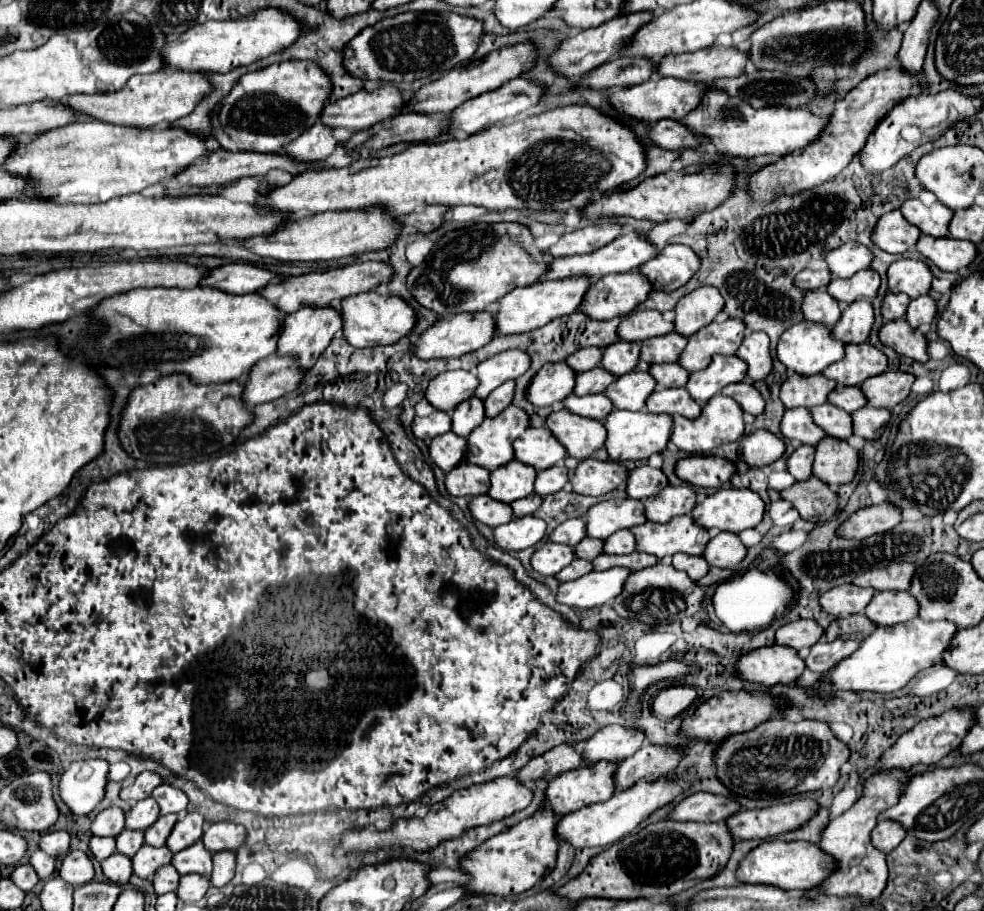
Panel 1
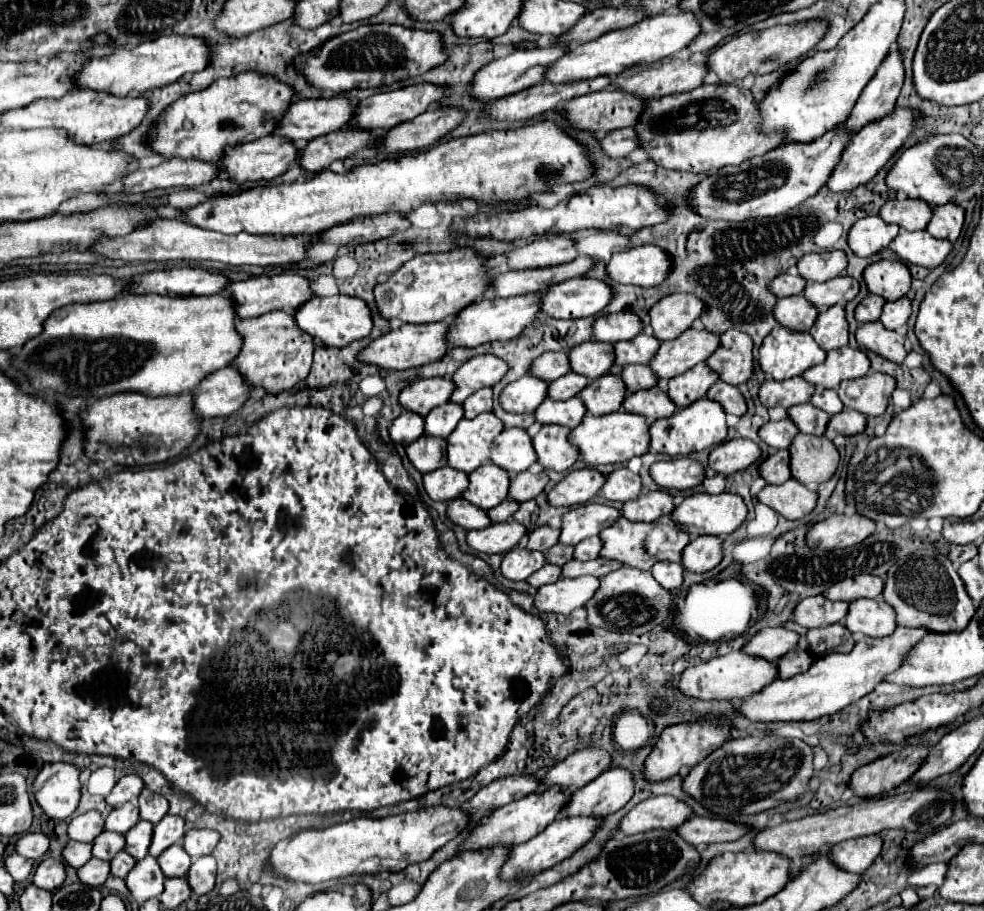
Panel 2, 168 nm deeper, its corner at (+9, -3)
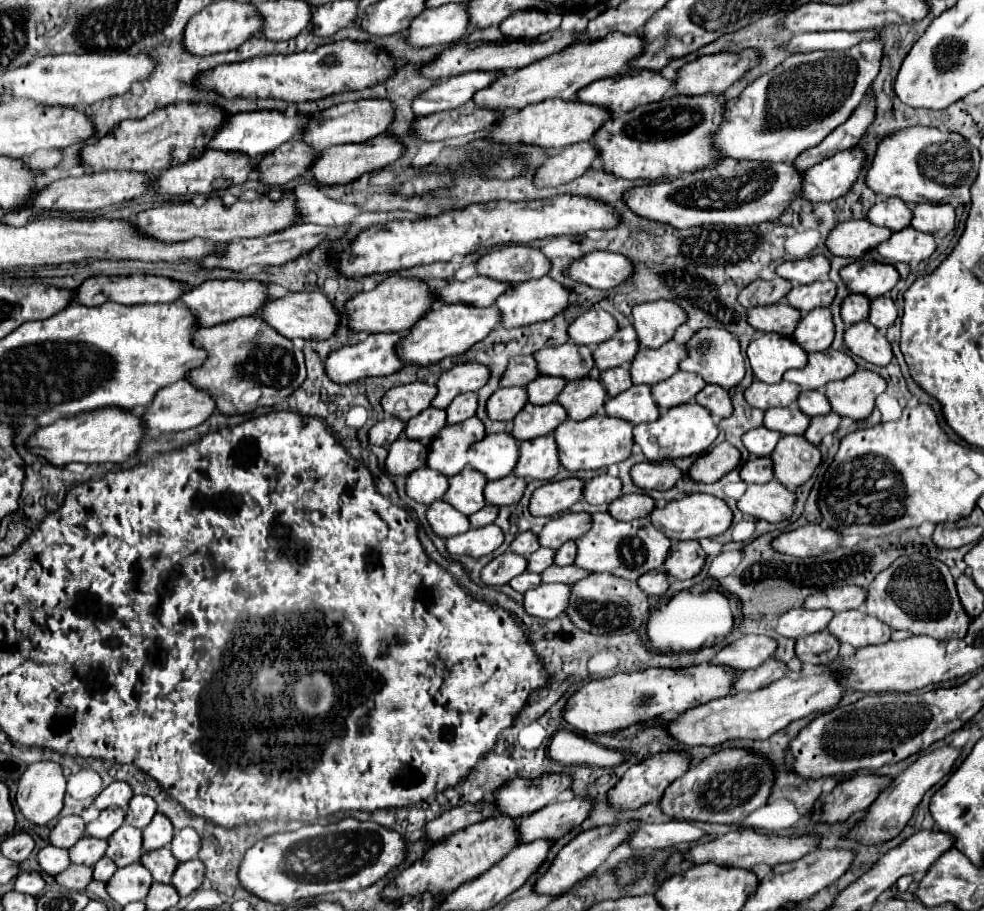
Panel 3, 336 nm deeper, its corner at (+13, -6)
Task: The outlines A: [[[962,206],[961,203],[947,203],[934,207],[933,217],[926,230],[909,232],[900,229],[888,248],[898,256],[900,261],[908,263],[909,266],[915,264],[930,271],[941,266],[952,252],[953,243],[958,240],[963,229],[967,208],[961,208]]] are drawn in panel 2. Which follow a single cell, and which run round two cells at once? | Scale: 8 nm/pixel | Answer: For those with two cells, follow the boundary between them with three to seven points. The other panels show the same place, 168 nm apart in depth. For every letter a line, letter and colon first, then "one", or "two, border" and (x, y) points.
A: two, border (926, 230), (930, 235), (948, 239), (952, 243)

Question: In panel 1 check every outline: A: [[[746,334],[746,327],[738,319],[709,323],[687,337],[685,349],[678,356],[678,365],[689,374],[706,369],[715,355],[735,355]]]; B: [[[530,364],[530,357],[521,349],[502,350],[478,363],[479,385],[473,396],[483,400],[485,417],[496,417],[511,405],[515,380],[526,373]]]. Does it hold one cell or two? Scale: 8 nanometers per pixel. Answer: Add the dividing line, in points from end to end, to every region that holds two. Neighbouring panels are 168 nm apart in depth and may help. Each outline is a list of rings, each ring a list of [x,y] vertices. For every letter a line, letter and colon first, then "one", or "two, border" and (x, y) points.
A: one
B: two, border (514, 380), (509, 379), (502, 382), (483, 400)

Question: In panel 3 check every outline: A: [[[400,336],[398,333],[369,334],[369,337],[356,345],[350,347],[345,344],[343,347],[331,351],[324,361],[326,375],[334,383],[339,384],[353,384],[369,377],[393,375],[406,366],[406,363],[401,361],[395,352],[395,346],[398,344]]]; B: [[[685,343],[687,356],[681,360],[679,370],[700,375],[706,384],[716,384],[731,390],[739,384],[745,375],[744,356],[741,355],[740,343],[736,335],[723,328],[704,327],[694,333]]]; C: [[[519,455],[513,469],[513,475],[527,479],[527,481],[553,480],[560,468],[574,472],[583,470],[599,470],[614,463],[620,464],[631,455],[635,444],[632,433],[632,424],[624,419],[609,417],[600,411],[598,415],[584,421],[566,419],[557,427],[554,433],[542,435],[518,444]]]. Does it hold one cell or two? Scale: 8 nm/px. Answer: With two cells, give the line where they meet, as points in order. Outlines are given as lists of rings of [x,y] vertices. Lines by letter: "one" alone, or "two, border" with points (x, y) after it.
A: one
B: one
C: two, border (552, 433), (553, 441), (557, 448), (557, 461), (561, 466)

